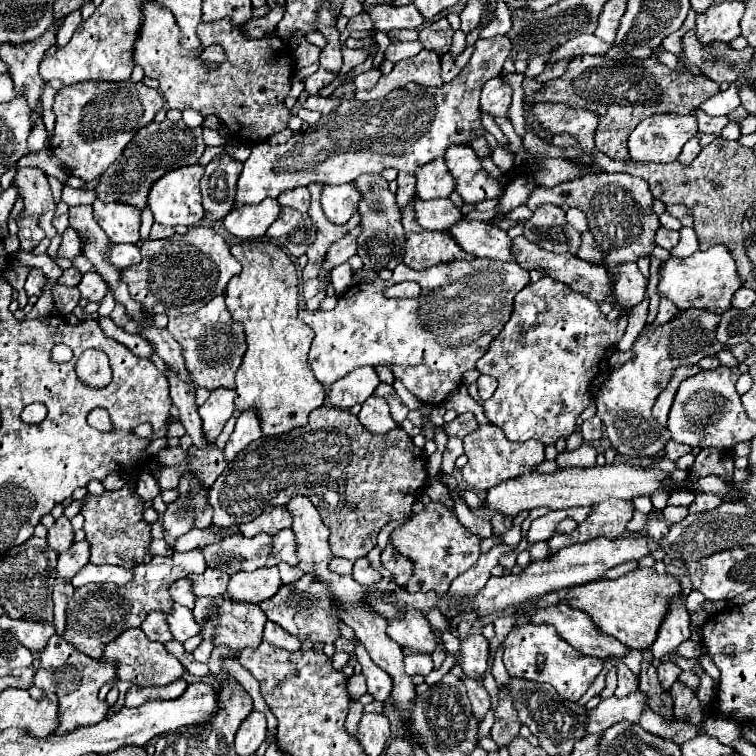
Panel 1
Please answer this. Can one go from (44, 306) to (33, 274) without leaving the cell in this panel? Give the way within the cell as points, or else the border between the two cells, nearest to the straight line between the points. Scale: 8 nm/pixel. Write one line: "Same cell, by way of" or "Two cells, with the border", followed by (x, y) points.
Two cells, with the border (38, 297), (42, 294), (43, 282), (47, 278)

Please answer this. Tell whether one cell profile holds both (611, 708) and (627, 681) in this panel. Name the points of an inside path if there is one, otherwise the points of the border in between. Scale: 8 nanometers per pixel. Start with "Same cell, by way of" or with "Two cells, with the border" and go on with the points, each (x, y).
Two cells, with the border (614, 696), (622, 699), (622, 697), (626, 697), (626, 695), (630, 695), (630, 693), (640, 689)

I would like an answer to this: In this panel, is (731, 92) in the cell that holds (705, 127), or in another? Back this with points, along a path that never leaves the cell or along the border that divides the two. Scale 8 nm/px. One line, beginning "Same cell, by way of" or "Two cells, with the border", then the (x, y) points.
Two cells, with the border (701, 106), (701, 108), (712, 117), (724, 115), (728, 116)

